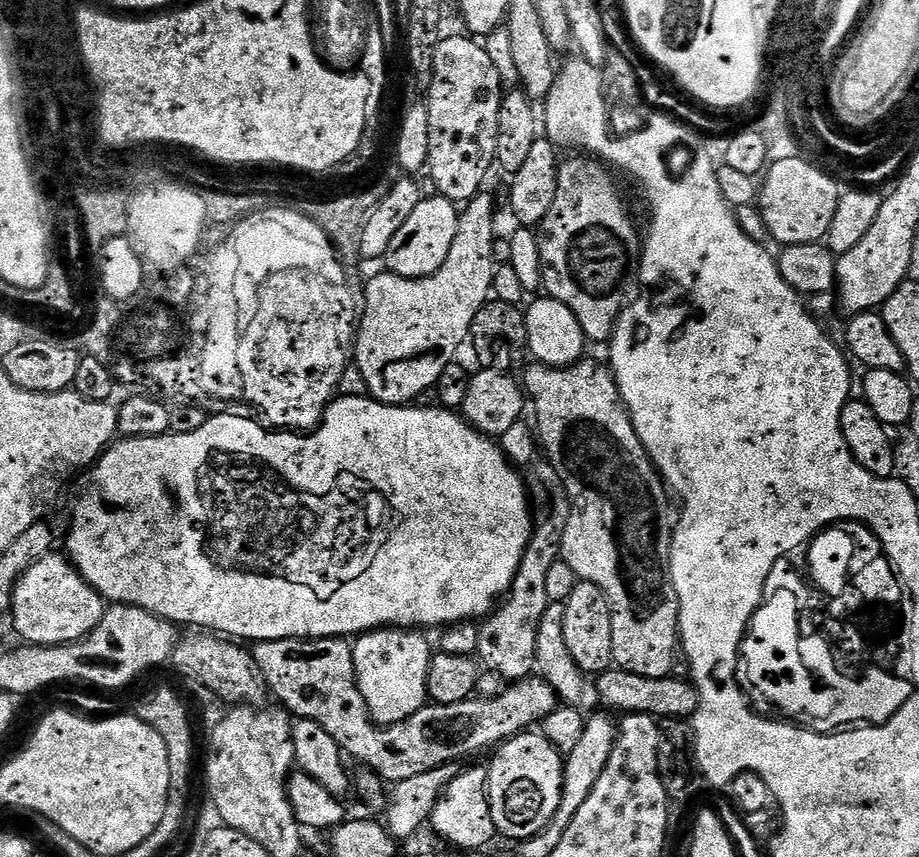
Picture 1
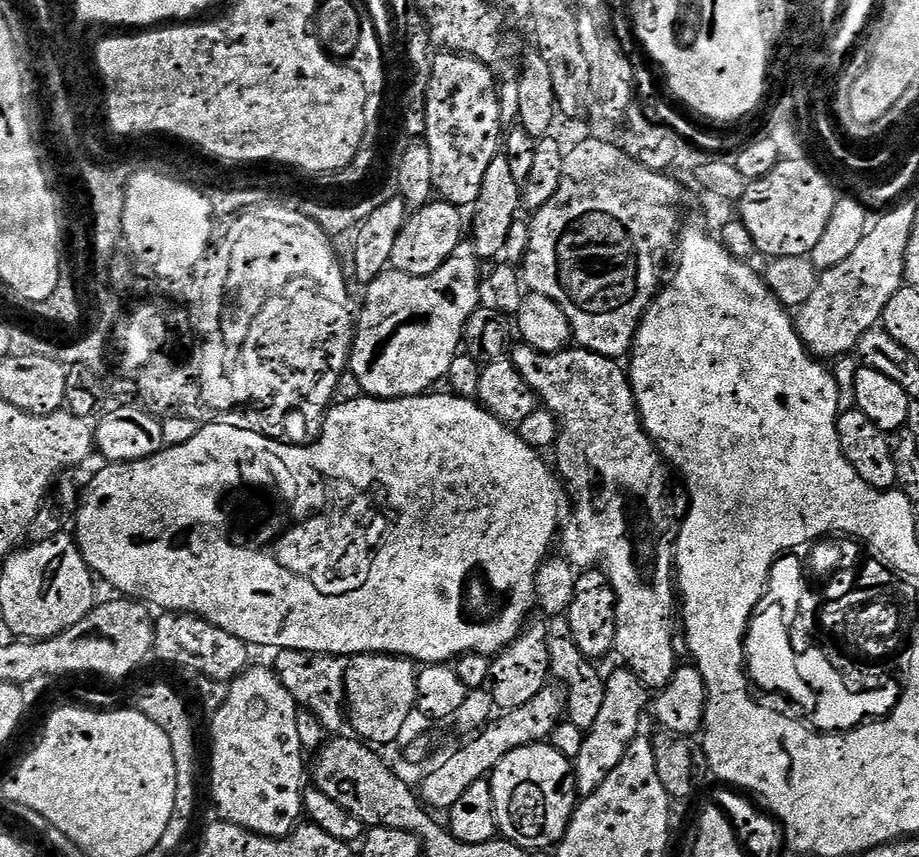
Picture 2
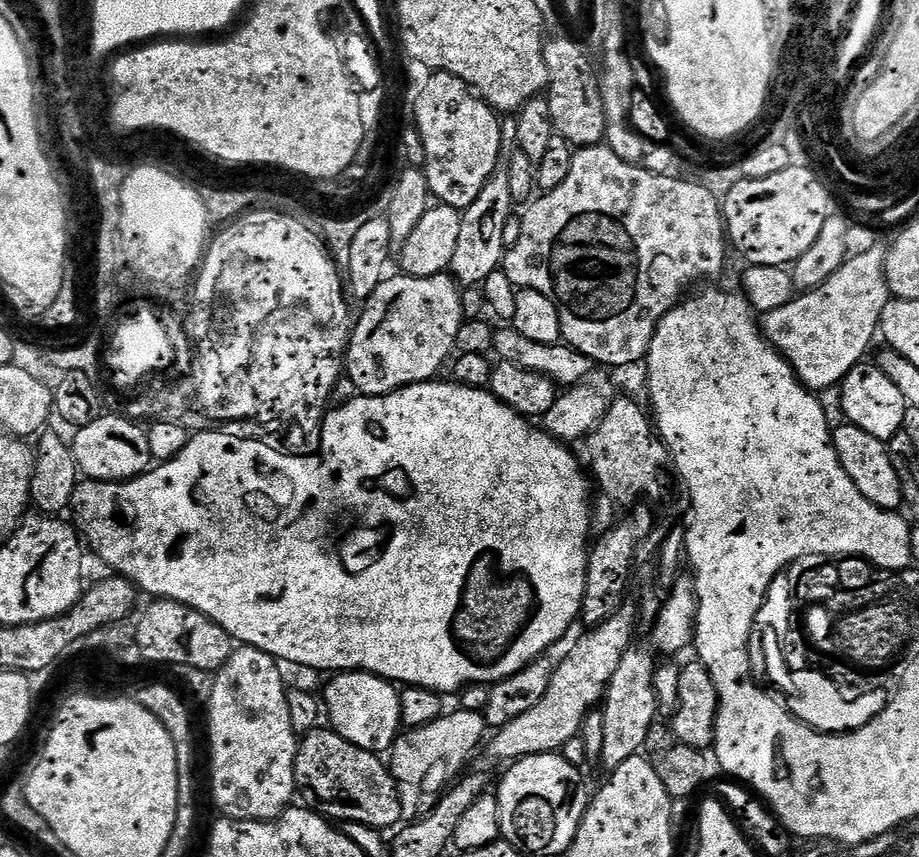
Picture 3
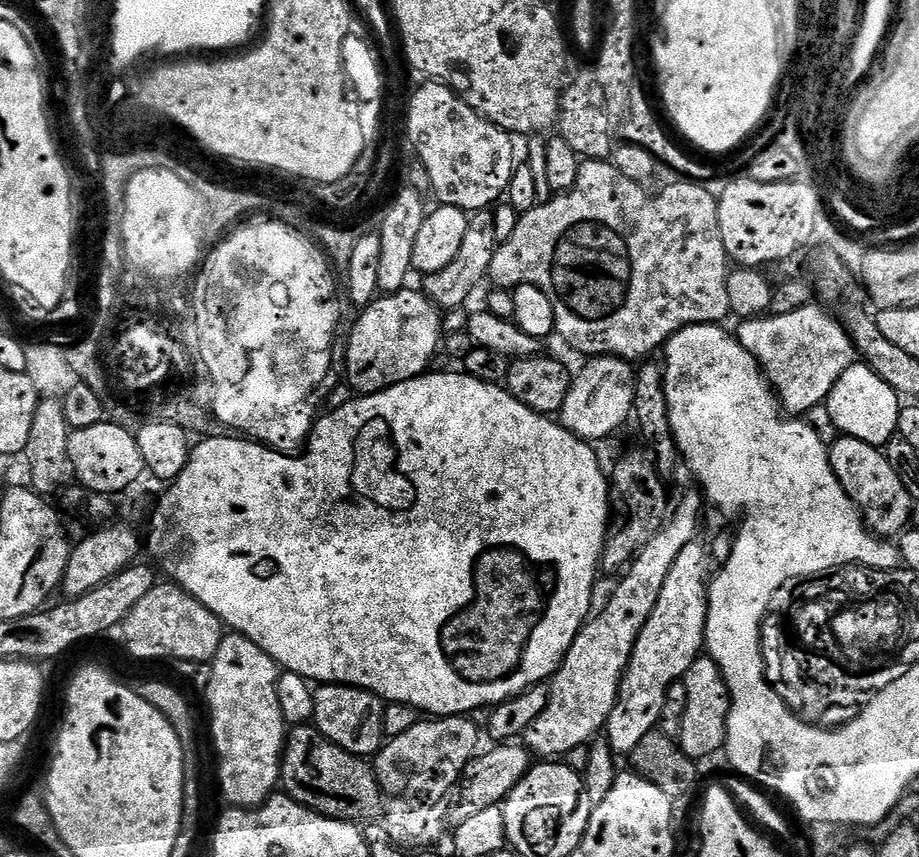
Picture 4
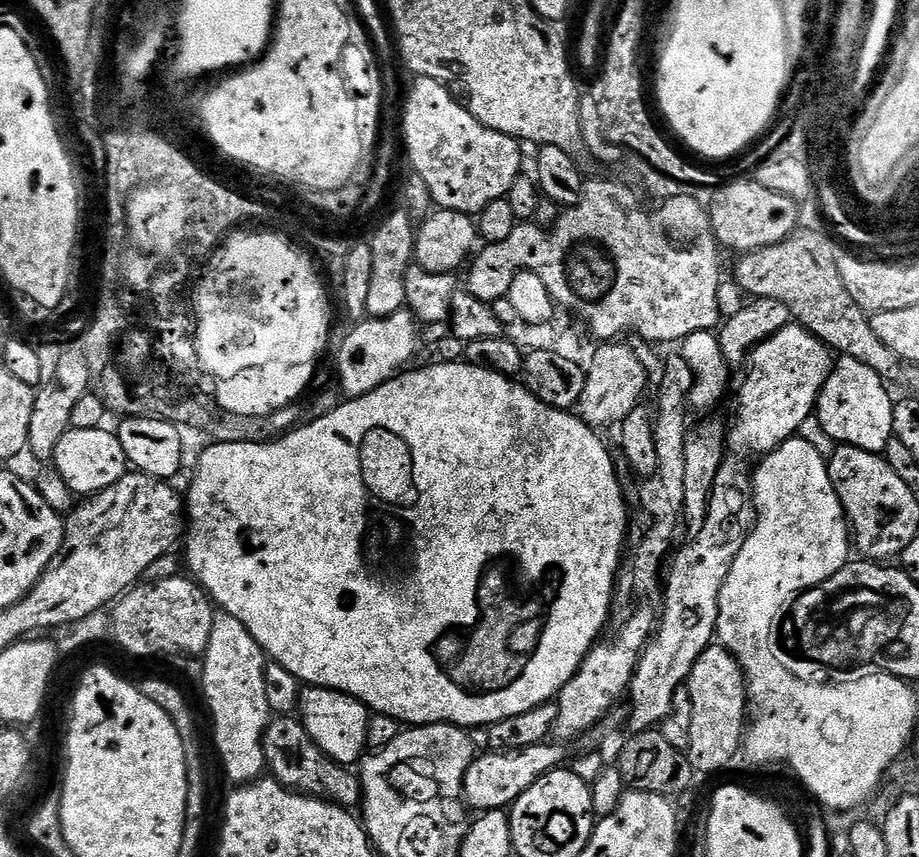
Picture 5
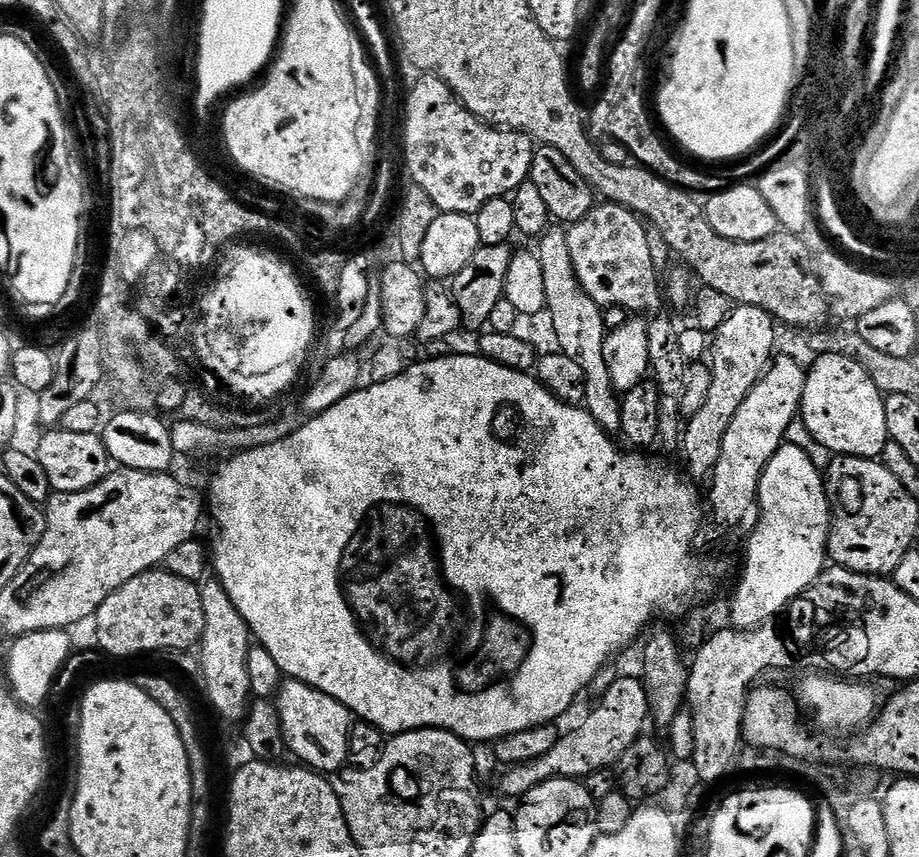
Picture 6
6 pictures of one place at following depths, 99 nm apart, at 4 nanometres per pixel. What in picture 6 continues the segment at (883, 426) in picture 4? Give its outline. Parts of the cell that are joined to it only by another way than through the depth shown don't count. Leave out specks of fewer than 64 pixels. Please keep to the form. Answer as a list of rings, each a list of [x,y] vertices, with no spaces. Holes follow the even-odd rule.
[[[825,352],[815,357],[812,368],[807,369],[804,378],[804,393],[800,403],[799,415],[822,442],[836,456],[860,456],[863,460],[883,457],[884,447],[890,443],[884,409],[885,393],[874,386],[870,374],[850,358],[842,354]]]

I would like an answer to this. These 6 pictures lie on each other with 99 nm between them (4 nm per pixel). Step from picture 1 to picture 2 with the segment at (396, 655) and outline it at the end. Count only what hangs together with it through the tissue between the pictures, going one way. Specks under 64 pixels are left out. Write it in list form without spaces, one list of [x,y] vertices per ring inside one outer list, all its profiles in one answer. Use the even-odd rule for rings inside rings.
[[[362,654],[347,661],[344,669],[346,720],[359,739],[381,746],[394,743],[403,734],[408,719],[414,716],[417,671],[417,665],[402,656]]]

